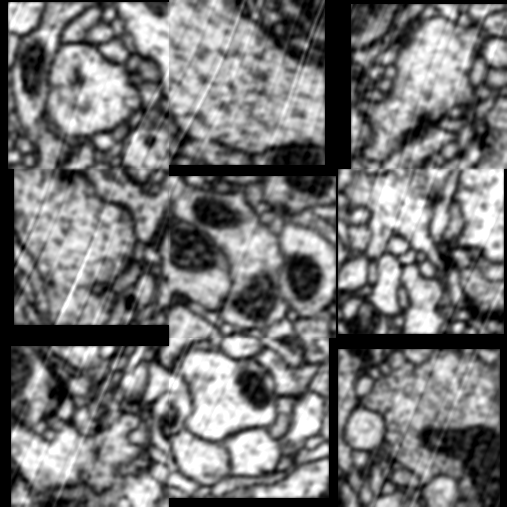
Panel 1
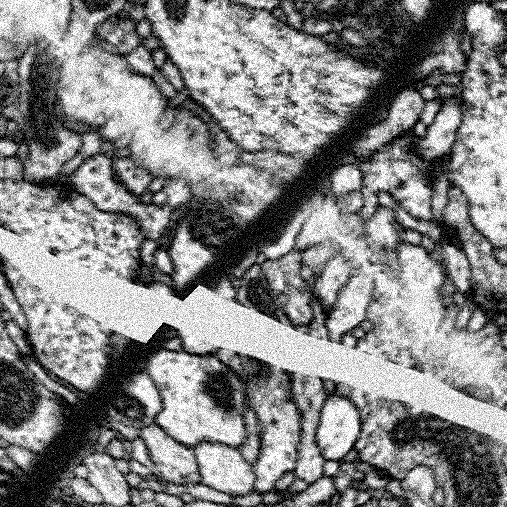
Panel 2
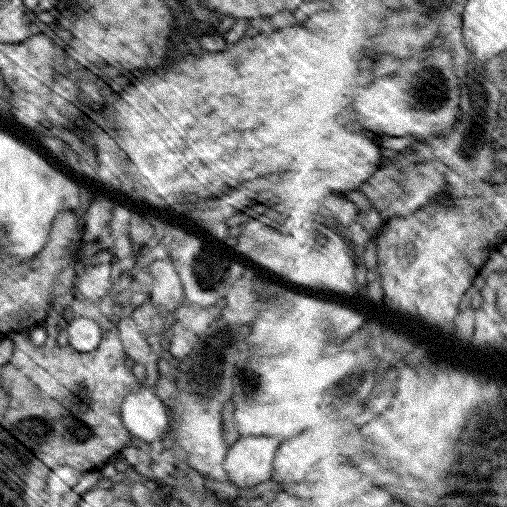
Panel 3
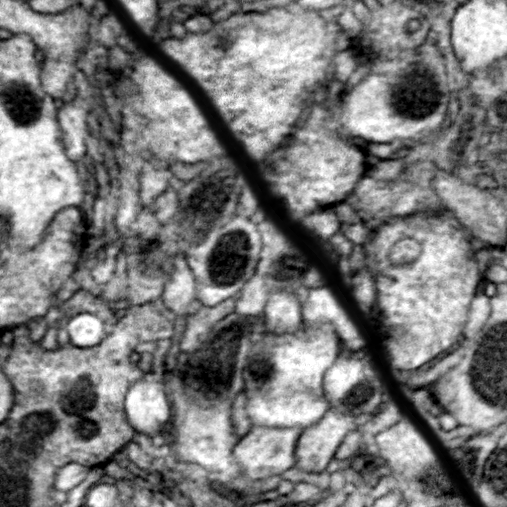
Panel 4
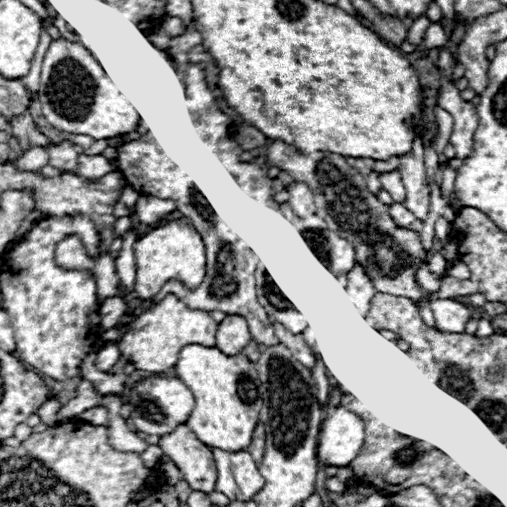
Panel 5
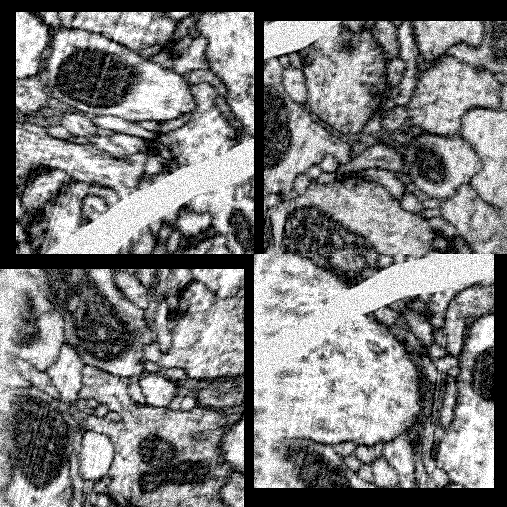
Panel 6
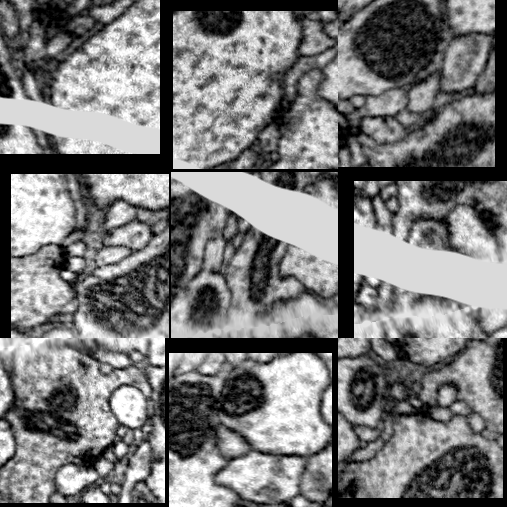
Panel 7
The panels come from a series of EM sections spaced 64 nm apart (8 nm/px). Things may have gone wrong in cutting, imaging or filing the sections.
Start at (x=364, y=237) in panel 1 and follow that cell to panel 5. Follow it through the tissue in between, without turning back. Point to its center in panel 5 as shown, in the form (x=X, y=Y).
(x=400, y=215)

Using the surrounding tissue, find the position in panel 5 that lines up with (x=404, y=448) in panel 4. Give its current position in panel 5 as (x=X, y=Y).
(x=105, y=475)

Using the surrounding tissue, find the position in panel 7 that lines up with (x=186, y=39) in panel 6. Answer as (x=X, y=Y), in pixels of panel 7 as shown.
(x=332, y=23)

